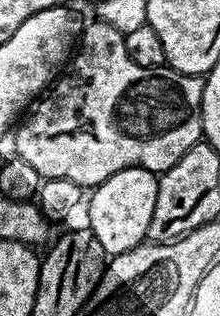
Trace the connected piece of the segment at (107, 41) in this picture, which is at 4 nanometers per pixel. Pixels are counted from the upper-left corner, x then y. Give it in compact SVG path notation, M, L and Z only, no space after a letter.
M100 18L94 19L94 24L86 23L82 27L79 43L68 61L67 71L32 105L31 111L20 121L19 127L16 129L16 132L18 131L16 159L28 162L33 169L39 170L42 181L51 178L67 178L67 182L75 182L83 190L96 188L98 184L107 182L107 178L111 178L111 174L119 174L119 170L124 168L142 168L158 174L166 172L171 170L171 166L175 166L175 162L179 162L179 158L183 158L183 154L187 154L187 150L191 150L191 146L202 143L201 99L204 85L204 79L200 76L184 76L181 72L168 66L148 68L131 62L131 54L127 54L125 45L125 33L115 30L115 26L103 22Z

